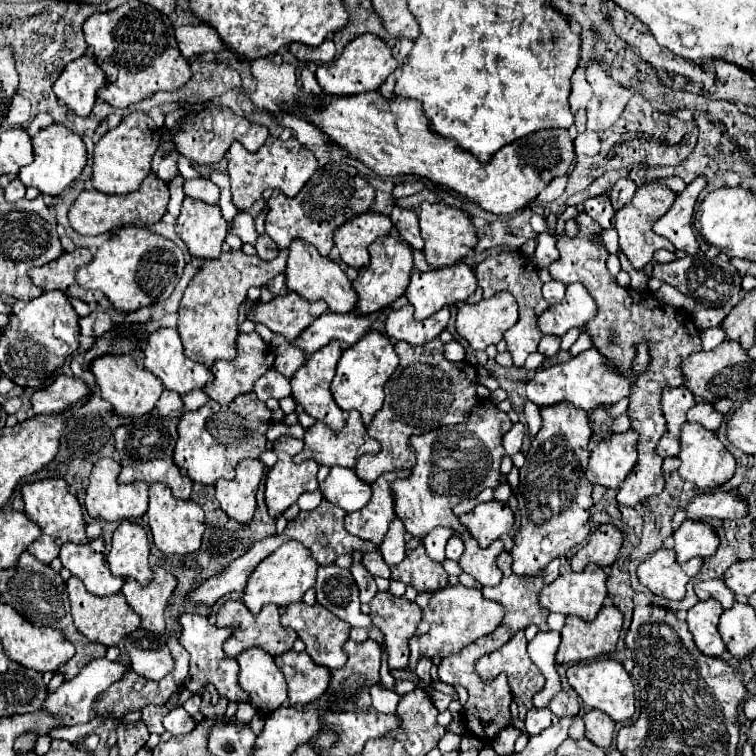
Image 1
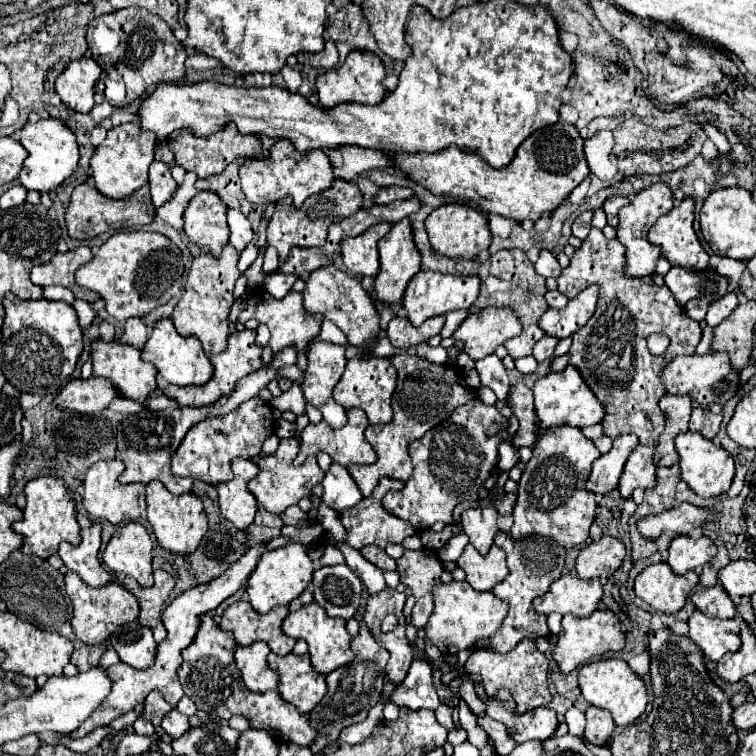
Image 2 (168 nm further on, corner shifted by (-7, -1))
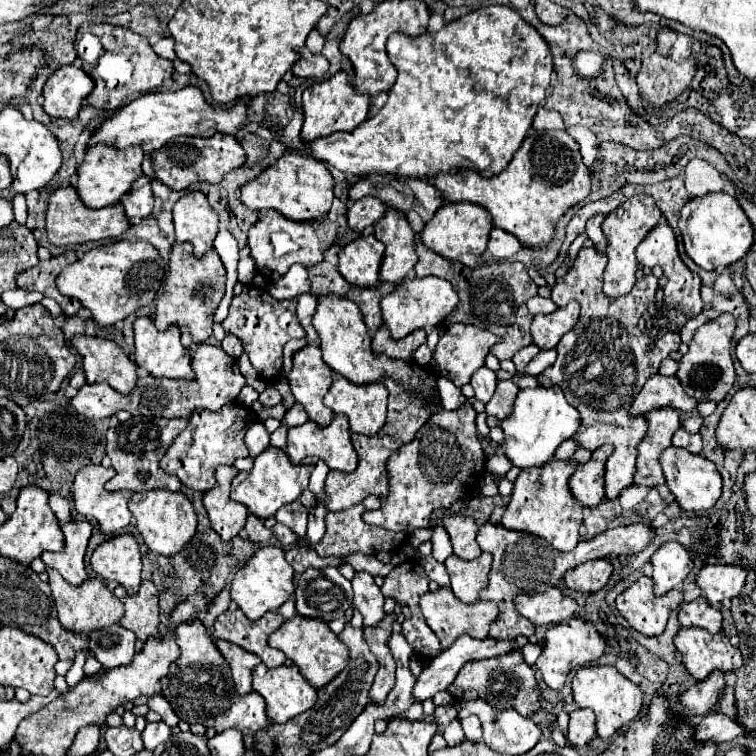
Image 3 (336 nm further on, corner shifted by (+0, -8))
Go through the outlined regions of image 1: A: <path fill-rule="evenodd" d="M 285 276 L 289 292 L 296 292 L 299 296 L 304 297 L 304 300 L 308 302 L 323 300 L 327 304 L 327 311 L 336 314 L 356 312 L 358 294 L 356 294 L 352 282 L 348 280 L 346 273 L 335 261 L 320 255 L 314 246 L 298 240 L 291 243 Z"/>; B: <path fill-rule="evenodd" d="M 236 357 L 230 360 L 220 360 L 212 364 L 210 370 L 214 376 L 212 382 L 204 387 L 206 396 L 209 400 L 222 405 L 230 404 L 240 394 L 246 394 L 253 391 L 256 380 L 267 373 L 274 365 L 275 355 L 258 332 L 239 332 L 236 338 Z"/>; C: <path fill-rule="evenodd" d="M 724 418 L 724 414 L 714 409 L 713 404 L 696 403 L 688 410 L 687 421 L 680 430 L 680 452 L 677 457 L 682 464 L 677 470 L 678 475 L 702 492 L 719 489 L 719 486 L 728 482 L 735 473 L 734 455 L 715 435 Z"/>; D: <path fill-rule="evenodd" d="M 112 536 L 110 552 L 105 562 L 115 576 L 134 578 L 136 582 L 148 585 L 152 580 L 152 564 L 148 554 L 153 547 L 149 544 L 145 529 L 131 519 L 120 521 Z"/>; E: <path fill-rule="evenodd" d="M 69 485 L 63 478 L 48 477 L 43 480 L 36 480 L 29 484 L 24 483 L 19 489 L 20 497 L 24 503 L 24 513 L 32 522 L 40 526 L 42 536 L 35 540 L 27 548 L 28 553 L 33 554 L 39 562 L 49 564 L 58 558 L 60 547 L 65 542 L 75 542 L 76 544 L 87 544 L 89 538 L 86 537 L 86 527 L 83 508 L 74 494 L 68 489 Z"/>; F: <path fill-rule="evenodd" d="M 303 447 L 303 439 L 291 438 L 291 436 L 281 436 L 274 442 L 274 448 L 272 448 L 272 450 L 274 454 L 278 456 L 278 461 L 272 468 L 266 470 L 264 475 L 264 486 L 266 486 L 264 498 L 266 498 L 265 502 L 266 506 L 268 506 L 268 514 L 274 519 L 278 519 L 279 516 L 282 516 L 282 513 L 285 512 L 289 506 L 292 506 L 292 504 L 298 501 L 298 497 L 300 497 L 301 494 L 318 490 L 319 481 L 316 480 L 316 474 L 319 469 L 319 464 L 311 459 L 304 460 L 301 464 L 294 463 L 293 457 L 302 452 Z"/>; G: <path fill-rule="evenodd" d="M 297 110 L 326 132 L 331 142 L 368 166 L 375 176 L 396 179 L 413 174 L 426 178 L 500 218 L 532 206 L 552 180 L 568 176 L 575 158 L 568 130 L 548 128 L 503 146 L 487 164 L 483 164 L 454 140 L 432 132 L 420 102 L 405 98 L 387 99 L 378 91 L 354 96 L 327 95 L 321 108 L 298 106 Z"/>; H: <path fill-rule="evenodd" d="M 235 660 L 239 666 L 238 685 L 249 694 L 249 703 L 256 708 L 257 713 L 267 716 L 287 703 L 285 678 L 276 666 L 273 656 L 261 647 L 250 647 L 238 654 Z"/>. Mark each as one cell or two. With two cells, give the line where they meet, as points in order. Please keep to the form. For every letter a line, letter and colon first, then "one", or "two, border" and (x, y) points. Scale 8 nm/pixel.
A: one
B: one
C: two, border (686, 421), (699, 423), (707, 429), (714, 431)
D: one
E: one
F: one
G: one
H: one

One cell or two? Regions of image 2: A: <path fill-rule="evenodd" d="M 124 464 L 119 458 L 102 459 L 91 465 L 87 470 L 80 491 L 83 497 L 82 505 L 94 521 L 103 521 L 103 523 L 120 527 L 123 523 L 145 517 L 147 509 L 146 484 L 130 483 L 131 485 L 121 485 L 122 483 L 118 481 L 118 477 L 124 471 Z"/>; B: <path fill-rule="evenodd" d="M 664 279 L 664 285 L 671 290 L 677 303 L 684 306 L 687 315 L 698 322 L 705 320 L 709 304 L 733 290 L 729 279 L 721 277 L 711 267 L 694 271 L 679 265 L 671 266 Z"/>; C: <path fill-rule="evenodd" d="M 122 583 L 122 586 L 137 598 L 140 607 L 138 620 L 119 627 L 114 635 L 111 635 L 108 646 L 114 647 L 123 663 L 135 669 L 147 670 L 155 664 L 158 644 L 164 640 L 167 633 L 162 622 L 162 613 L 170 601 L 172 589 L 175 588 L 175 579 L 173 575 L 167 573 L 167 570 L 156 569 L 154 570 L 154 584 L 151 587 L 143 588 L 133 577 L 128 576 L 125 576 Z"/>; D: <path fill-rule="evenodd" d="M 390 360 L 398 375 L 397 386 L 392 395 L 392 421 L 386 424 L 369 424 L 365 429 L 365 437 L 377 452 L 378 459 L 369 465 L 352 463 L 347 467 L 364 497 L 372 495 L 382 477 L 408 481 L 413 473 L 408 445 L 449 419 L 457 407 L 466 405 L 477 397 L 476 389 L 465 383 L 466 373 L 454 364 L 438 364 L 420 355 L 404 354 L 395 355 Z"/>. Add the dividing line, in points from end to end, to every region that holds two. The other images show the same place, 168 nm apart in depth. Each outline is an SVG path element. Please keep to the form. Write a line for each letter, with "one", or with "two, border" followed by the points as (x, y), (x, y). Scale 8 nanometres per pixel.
A: one
B: two, border (709, 303), (704, 298), (691, 298), (684, 306)
C: two, border (138, 619), (143, 625), (148, 626), (152, 630), (154, 641), (157, 644)
D: one

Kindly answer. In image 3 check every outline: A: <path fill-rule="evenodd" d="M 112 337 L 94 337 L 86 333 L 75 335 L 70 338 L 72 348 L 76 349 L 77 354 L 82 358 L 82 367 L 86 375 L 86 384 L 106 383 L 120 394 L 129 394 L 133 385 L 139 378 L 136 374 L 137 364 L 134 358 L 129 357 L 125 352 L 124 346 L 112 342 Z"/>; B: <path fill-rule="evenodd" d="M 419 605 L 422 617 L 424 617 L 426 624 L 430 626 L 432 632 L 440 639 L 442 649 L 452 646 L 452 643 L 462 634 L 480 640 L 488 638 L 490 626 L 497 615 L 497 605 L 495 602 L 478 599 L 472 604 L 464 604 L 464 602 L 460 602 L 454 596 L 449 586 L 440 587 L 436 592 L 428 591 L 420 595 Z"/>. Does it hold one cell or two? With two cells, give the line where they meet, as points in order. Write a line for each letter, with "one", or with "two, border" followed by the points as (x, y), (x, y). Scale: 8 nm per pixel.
A: one
B: one

